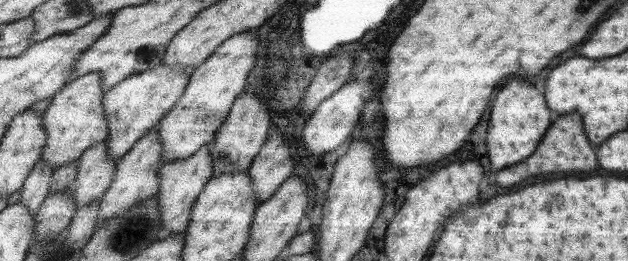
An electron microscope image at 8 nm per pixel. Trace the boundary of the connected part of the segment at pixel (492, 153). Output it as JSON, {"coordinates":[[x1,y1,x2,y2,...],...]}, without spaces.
{"coordinates":[[510,81,494,101,494,107,490,111,490,127,488,127,488,157,494,171,506,169,510,165,522,163,526,157,530,157,536,147,541,145,542,138,550,127,550,109,544,101,544,97,534,89,534,85,526,81]]}

